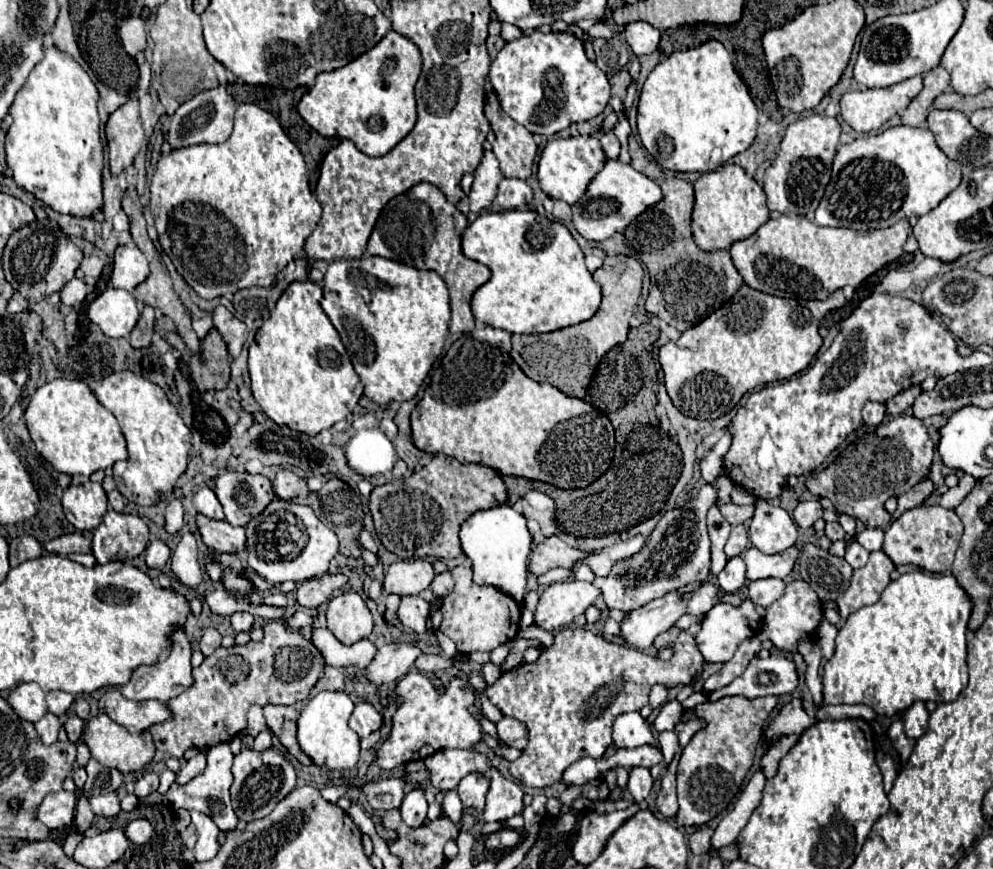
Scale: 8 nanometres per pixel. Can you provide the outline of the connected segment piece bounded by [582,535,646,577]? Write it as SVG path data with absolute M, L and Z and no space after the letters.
M636 535L636 537L628 539L628 541L620 541L620 543L612 545L612 547L608 547L608 549L602 549L602 551L590 555L590 557L584 559L582 563L590 565L590 569L592 569L598 577L604 577L604 575L608 575L608 569L610 569L616 561L620 561L620 559L624 559L624 557L630 557L632 553L638 553L638 551L642 549L644 541L646 541L646 537Z

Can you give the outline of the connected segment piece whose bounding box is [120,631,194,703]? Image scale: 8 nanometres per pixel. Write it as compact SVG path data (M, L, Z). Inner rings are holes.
M176 631L172 635L172 641L174 641L174 647L172 647L172 653L156 663L156 665L142 665L134 671L130 683L126 683L120 693L126 697L126 699L132 699L132 701L146 701L146 699L156 699L160 703L166 703L174 697L178 697L182 691L186 691L190 685L192 685L192 667L190 667L190 643L188 643L188 637L184 631Z

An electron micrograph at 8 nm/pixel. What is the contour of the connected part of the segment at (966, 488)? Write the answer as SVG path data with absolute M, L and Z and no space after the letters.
M964 475L956 487L948 489L948 491L942 495L940 505L942 505L942 507L946 507L946 509L950 509L950 507L952 507L952 509L954 509L954 507L958 507L958 505L964 501L964 497L972 491L974 483L976 483L976 479L974 479L972 475Z

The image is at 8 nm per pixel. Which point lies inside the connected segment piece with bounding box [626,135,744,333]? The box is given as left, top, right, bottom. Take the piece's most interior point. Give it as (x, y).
(688, 284)

